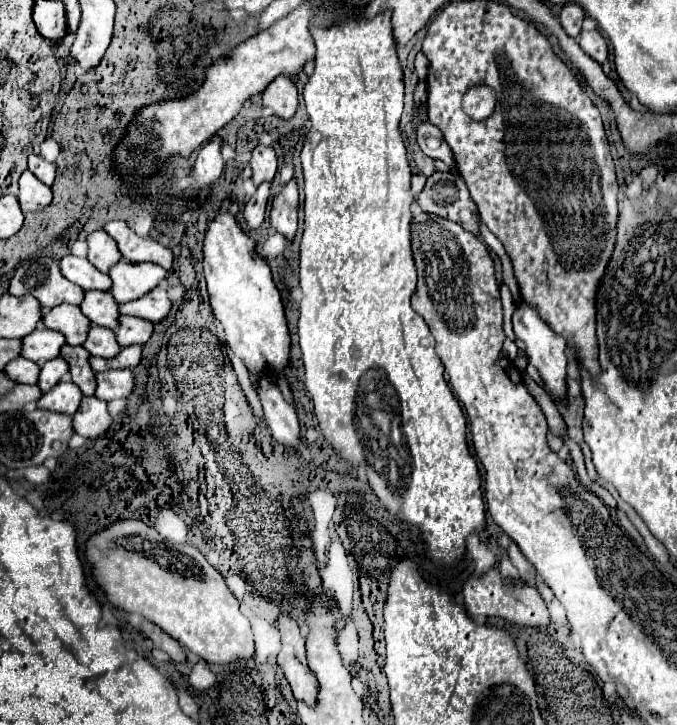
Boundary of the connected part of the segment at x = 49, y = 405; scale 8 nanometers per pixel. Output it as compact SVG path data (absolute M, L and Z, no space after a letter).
M59 382L53 390L49 390L47 394L41 396L41 400L37 402L37 408L73 416L79 408L81 398L83 398L83 394L81 394L79 386L75 386L73 382Z

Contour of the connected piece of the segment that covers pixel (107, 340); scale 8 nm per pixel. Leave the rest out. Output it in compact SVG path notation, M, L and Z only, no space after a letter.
M91 326L87 342L83 346L91 356L105 356L105 358L113 358L121 350L119 342L115 342L115 332L107 330L105 326Z

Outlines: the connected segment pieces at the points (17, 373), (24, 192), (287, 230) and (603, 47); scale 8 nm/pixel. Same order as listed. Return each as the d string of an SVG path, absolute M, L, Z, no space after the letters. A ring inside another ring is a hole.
M17 358L5 366L7 376L19 384L37 384L39 382L39 370L41 370L39 364L25 360L25 358Z
M25 170L21 174L19 180L19 204L23 214L27 212L41 212L43 208L47 208L51 204L51 188L47 188L47 184L43 184L41 180L37 180L29 170Z
M291 180L273 200L273 208L269 214L271 220L271 228L279 234L285 236L287 242L293 242L297 236L297 228L299 228L299 194L297 194L297 184L295 180Z
M581 30L581 34L579 34L579 46L585 50L585 54L589 54L599 64L603 64L607 60L607 42L603 40L603 36L597 30L593 30L593 32Z

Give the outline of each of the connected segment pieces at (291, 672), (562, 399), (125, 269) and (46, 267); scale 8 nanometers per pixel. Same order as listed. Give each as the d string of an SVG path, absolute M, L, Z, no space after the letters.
M289 616L279 618L279 632L281 652L277 664L283 668L283 674L293 690L293 696L299 702L315 706L315 694L319 692L319 684L315 682L315 674L311 674L311 668L305 658L305 636Z
M519 302L519 308L513 314L513 330L515 336L523 340L529 362L539 370L547 392L553 396L553 402L565 406L567 404L567 342L555 332L551 332L551 328L539 318L539 314L523 302Z
M119 260L109 272L113 280L113 286L109 292L119 304L123 304L151 292L161 280L167 278L167 274L169 274L167 270L163 270L161 266L155 266L153 262L135 264L135 262Z
M35 256L17 266L15 276L11 278L9 284L9 294L15 296L31 294L41 302L43 310L47 310L63 302L79 306L85 290L63 278L59 262L47 256Z

